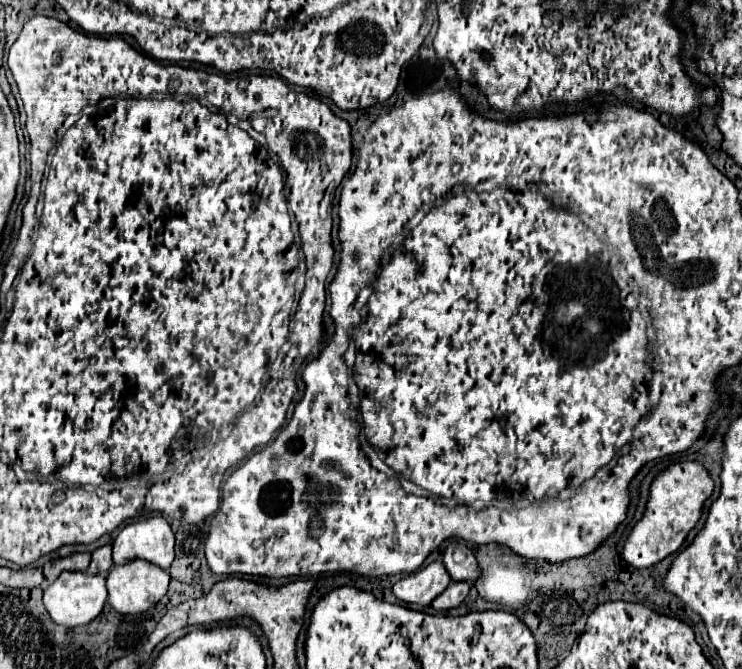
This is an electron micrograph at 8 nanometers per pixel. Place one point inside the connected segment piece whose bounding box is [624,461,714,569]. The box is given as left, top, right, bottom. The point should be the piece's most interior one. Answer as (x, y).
(677, 496)

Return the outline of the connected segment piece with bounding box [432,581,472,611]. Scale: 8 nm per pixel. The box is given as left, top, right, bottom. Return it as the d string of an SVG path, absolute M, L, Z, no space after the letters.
M454 581L452 585L448 585L448 589L440 597L436 597L436 601L432 601L432 607L436 611L454 609L454 607L458 607L466 599L470 589L472 589L472 583L468 583L468 581Z

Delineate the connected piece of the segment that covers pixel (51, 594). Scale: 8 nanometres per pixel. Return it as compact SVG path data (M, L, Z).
M62 573L52 585L46 585L44 607L58 625L76 627L76 625L86 625L92 619L96 619L104 609L106 597L108 597L108 591L106 591L104 575L92 577L90 573Z

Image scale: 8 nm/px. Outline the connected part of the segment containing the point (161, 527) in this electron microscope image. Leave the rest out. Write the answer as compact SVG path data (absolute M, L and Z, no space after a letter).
M164 517L134 521L118 533L112 549L114 565L124 565L132 559L144 559L168 569L174 561L174 533Z

